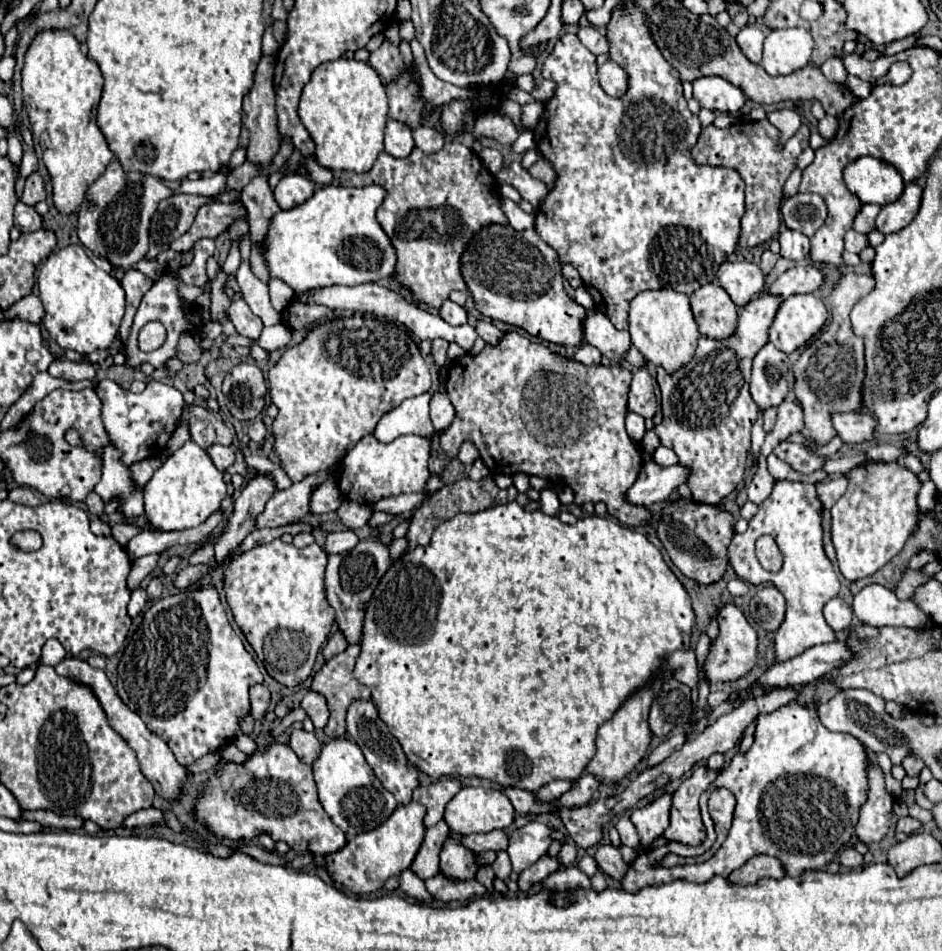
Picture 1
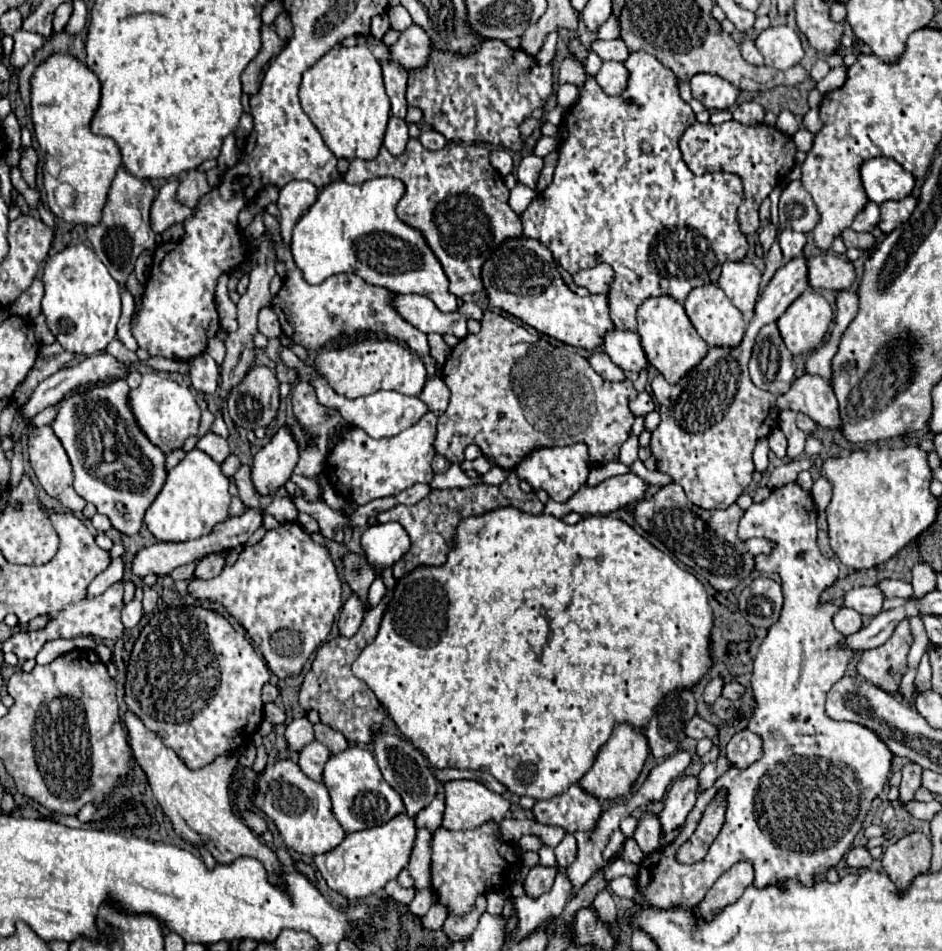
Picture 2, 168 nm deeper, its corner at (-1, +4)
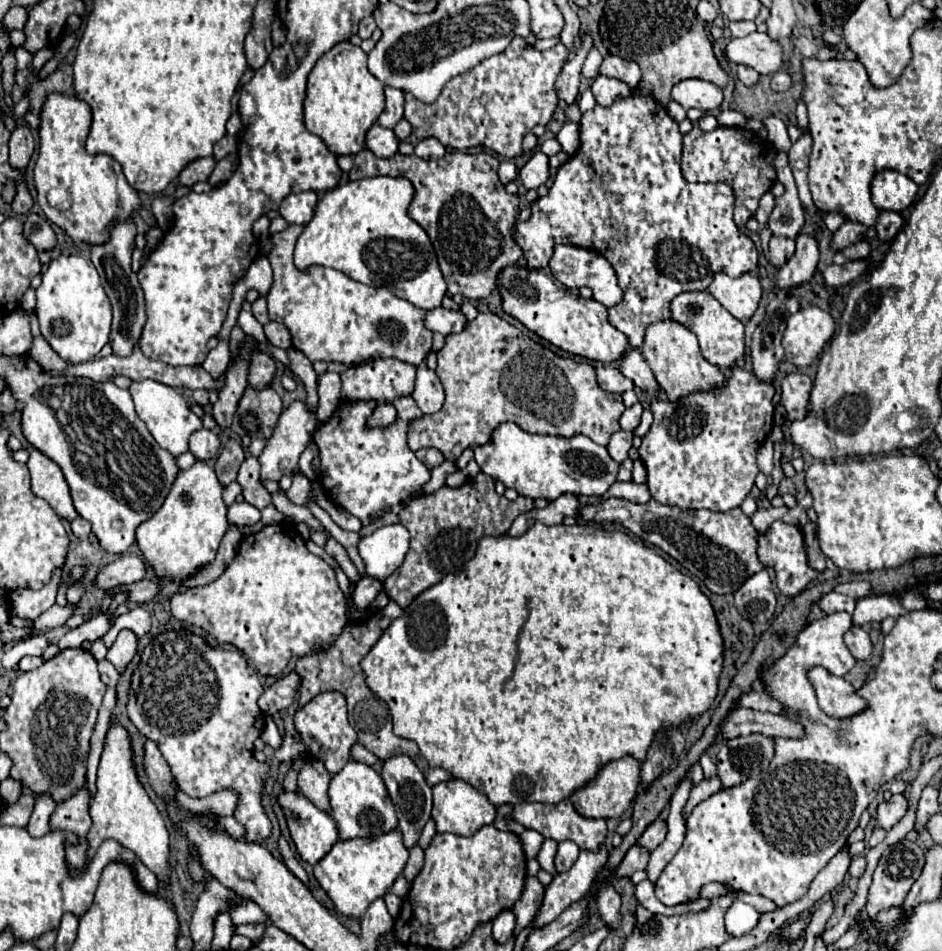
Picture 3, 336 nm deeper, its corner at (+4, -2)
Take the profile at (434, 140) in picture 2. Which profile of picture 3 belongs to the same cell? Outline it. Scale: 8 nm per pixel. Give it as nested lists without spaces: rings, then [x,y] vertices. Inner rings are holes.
[[[429,137],[419,141],[419,145],[415,147],[415,155],[423,159],[439,159],[445,155],[445,147],[435,137]]]

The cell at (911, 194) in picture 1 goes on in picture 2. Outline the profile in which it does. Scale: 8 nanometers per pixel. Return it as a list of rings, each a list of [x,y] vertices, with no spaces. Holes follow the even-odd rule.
[[[910,195],[906,199],[900,199],[900,201],[886,201],[880,205],[880,223],[878,227],[884,231],[884,233],[890,233],[894,231],[896,227],[900,227],[902,223],[906,223],[912,215],[916,207],[916,199]]]

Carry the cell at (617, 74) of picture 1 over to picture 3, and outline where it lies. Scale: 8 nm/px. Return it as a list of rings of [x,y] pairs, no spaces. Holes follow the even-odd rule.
[[[597,75],[591,83],[591,91],[595,95],[595,101],[603,107],[609,107],[615,99],[619,97],[627,97],[629,95],[629,85],[619,81],[619,79],[611,79],[605,75]]]

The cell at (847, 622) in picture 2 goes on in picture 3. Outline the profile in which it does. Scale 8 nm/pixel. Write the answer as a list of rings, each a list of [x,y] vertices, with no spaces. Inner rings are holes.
[[[853,625],[853,627],[845,633],[845,645],[847,645],[849,651],[853,653],[853,657],[859,659],[859,661],[861,661],[861,659],[867,659],[867,657],[871,655],[871,649],[873,649],[869,635],[867,635],[861,627],[857,627],[857,625]]]

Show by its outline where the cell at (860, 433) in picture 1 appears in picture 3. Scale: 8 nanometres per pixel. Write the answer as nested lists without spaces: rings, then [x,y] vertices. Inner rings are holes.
[[[791,373],[781,383],[781,403],[787,409],[789,421],[805,419],[809,415],[809,397],[813,381],[807,375]]]

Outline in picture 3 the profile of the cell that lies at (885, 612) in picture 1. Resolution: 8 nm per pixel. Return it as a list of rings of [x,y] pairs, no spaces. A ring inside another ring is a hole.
[[[827,593],[819,599],[819,607],[825,611],[825,613],[837,613],[837,611],[847,611],[849,615],[855,611],[855,605],[857,601],[853,597],[847,597],[847,595],[841,595],[841,593]]]

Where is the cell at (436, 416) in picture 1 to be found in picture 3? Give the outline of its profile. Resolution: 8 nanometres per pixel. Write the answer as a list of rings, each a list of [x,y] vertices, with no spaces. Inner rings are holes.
[[[425,365],[417,367],[417,381],[415,381],[415,391],[411,397],[415,399],[415,403],[419,405],[423,413],[437,413],[443,407],[445,395],[435,371],[427,369]]]

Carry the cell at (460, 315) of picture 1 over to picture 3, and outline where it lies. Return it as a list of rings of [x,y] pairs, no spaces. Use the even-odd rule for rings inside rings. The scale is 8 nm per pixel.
[[[381,175],[371,179],[361,179],[361,181],[349,181],[327,191],[319,199],[313,219],[305,225],[301,237],[297,239],[295,267],[299,271],[309,271],[313,265],[333,267],[359,283],[385,287],[395,295],[401,295],[401,299],[425,311],[441,307],[441,301],[447,293],[447,285],[439,271],[437,257],[427,233],[407,215],[407,207],[411,199],[413,199],[413,185],[407,179],[401,179],[401,177],[393,179],[393,177],[381,177]]]

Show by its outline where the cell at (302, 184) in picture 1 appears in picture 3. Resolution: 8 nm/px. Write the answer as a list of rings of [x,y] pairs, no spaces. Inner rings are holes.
[[[305,191],[305,193],[291,193],[283,199],[279,205],[279,215],[289,223],[289,225],[305,225],[313,217],[313,207],[317,203],[317,193],[315,191]]]

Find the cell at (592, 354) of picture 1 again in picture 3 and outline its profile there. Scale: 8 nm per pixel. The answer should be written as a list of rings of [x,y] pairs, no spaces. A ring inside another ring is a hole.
[[[597,363],[595,365],[597,383],[601,389],[611,393],[625,393],[627,389],[633,389],[633,381],[621,375],[621,371],[611,363]]]

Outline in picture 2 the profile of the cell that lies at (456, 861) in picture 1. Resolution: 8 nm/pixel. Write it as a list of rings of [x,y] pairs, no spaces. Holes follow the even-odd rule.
[[[486,823],[476,829],[468,831],[448,831],[444,827],[436,829],[432,833],[432,891],[438,897],[438,903],[442,903],[448,913],[462,917],[474,909],[474,901],[478,895],[486,895],[490,891],[500,891],[506,887],[512,887],[516,881],[516,875],[522,867],[522,859],[516,855],[514,845],[504,843],[498,835],[498,823]]]

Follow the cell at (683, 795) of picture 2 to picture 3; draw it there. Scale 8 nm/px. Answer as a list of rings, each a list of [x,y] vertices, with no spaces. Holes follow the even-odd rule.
[[[657,819],[645,829],[645,833],[639,837],[637,843],[647,847],[649,851],[653,851],[665,839],[665,835],[667,835],[667,823],[661,823],[661,819]]]

